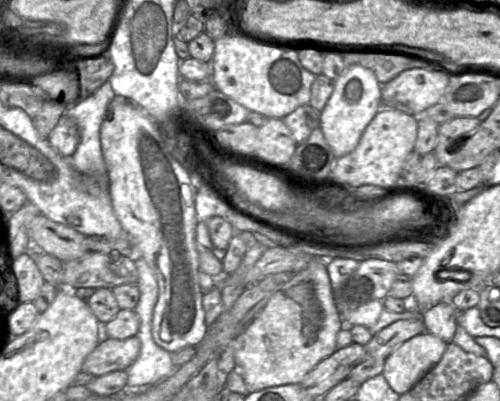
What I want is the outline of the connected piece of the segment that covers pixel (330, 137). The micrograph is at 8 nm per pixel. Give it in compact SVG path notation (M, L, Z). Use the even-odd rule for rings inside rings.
M349 65L334 82L333 92L320 111L320 128L335 159L352 152L361 135L377 112L382 108L381 84L374 72L361 65Z

